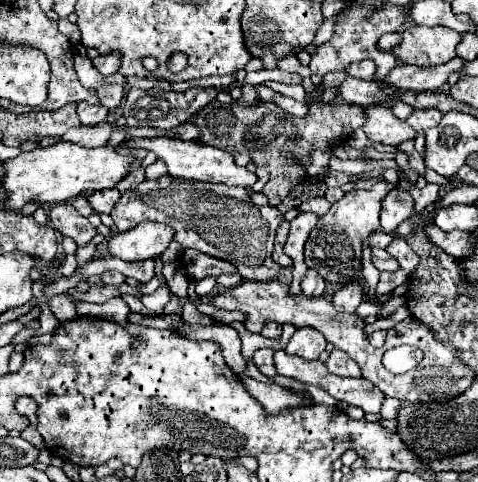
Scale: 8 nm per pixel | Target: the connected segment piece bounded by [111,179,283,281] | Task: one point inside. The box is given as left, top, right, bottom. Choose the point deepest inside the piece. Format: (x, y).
(222, 221)

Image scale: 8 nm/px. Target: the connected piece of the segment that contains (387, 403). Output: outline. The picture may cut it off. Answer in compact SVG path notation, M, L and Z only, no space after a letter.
M386 397L381 408L381 415L386 419L395 419L401 402L398 399Z

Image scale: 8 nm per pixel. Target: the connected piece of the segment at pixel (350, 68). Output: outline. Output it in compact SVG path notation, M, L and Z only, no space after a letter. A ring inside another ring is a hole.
M369 59L367 61L359 61L359 63L351 63L351 65L347 65L345 73L351 75L351 77L357 77L357 79L371 81L373 75L375 75L375 63L369 61Z

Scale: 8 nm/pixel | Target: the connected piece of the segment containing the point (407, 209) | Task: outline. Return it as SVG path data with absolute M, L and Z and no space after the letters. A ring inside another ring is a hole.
M393 189L381 205L383 231L393 233L409 217L413 217L413 197L401 189Z

